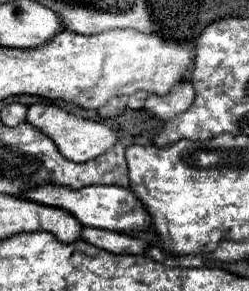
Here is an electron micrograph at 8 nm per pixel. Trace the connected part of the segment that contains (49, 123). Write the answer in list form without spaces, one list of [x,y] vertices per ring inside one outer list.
[[[34,103],[34,105],[30,105],[26,121],[32,123],[34,127],[38,127],[42,133],[50,135],[50,139],[56,143],[60,153],[74,163],[92,161],[118,143],[118,131],[114,127],[110,127],[102,121],[92,121],[92,119],[78,117],[74,113],[68,113],[66,109],[62,109],[54,103]]]

